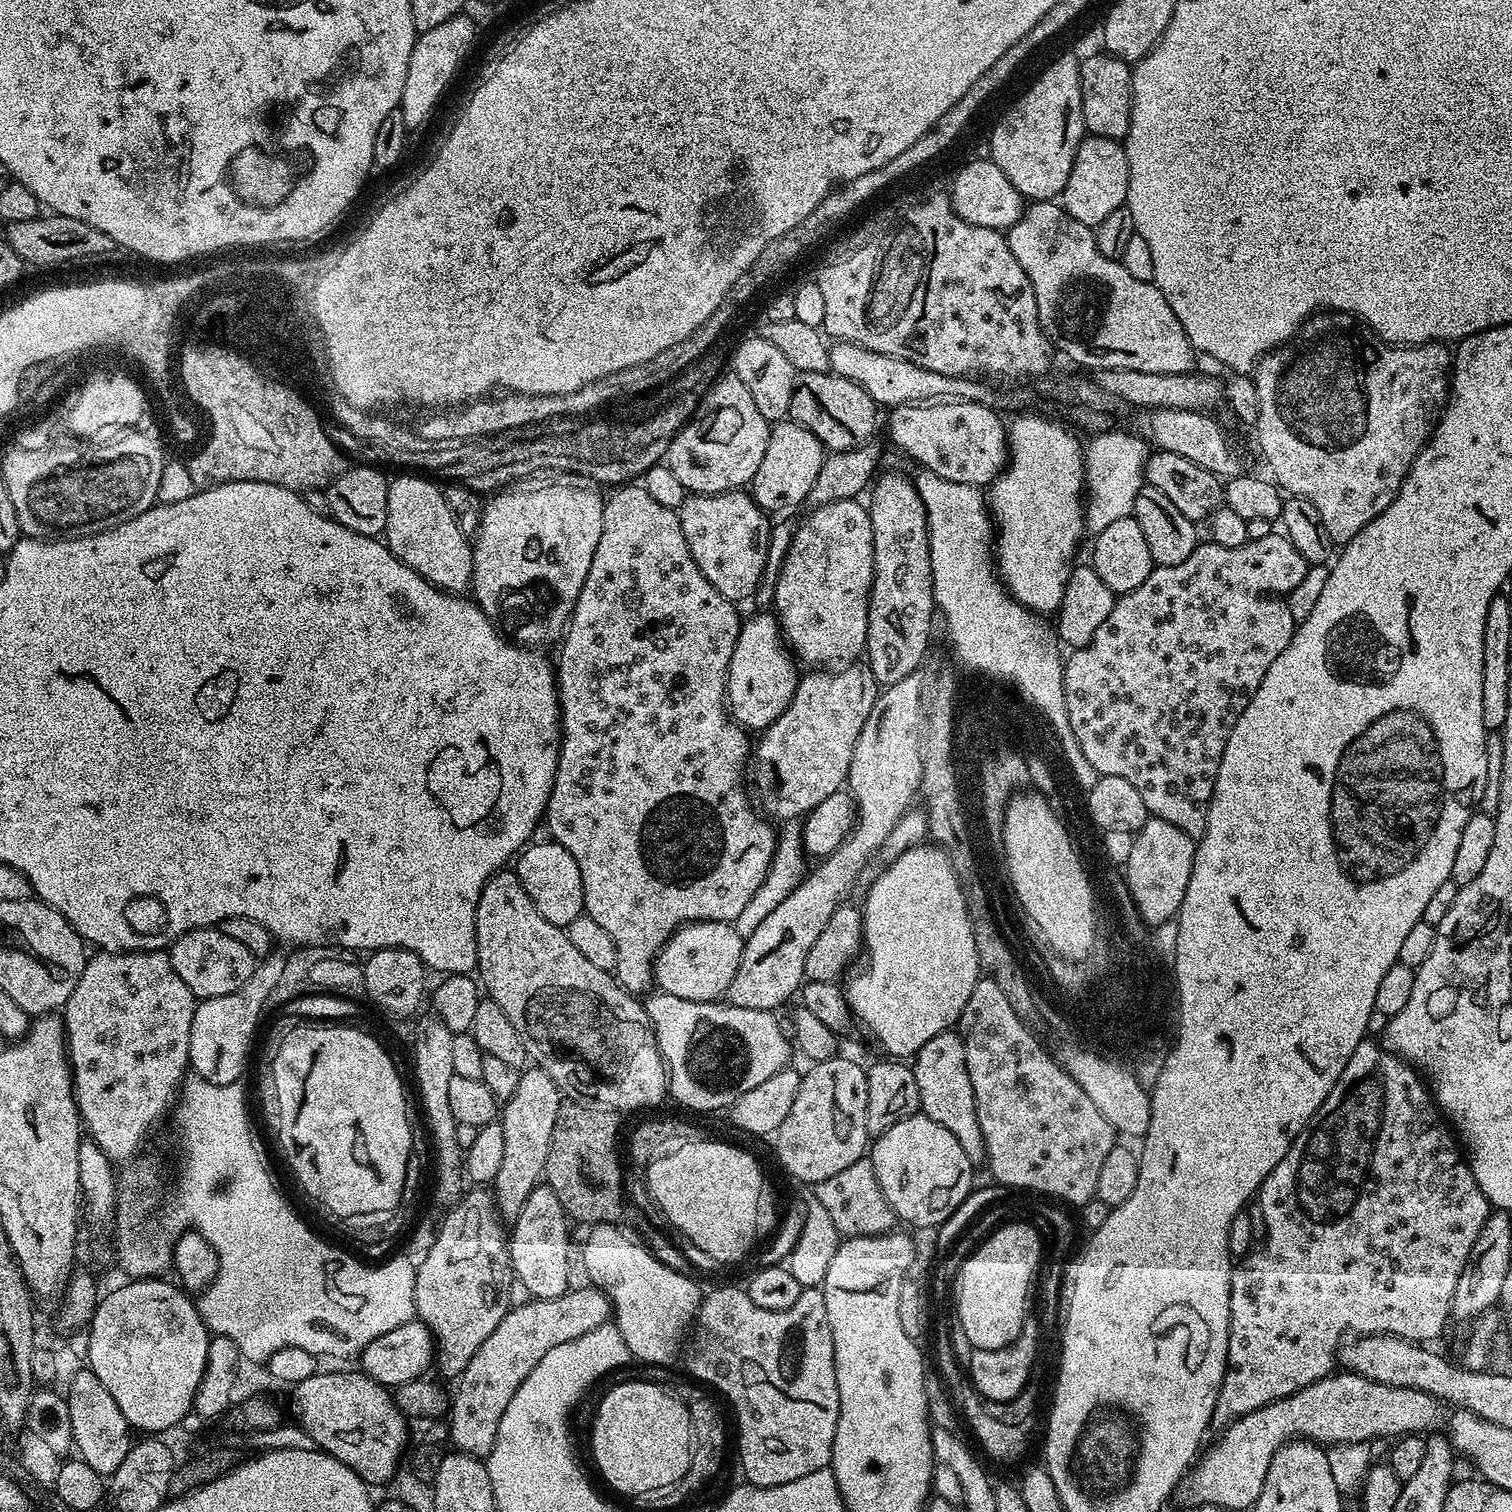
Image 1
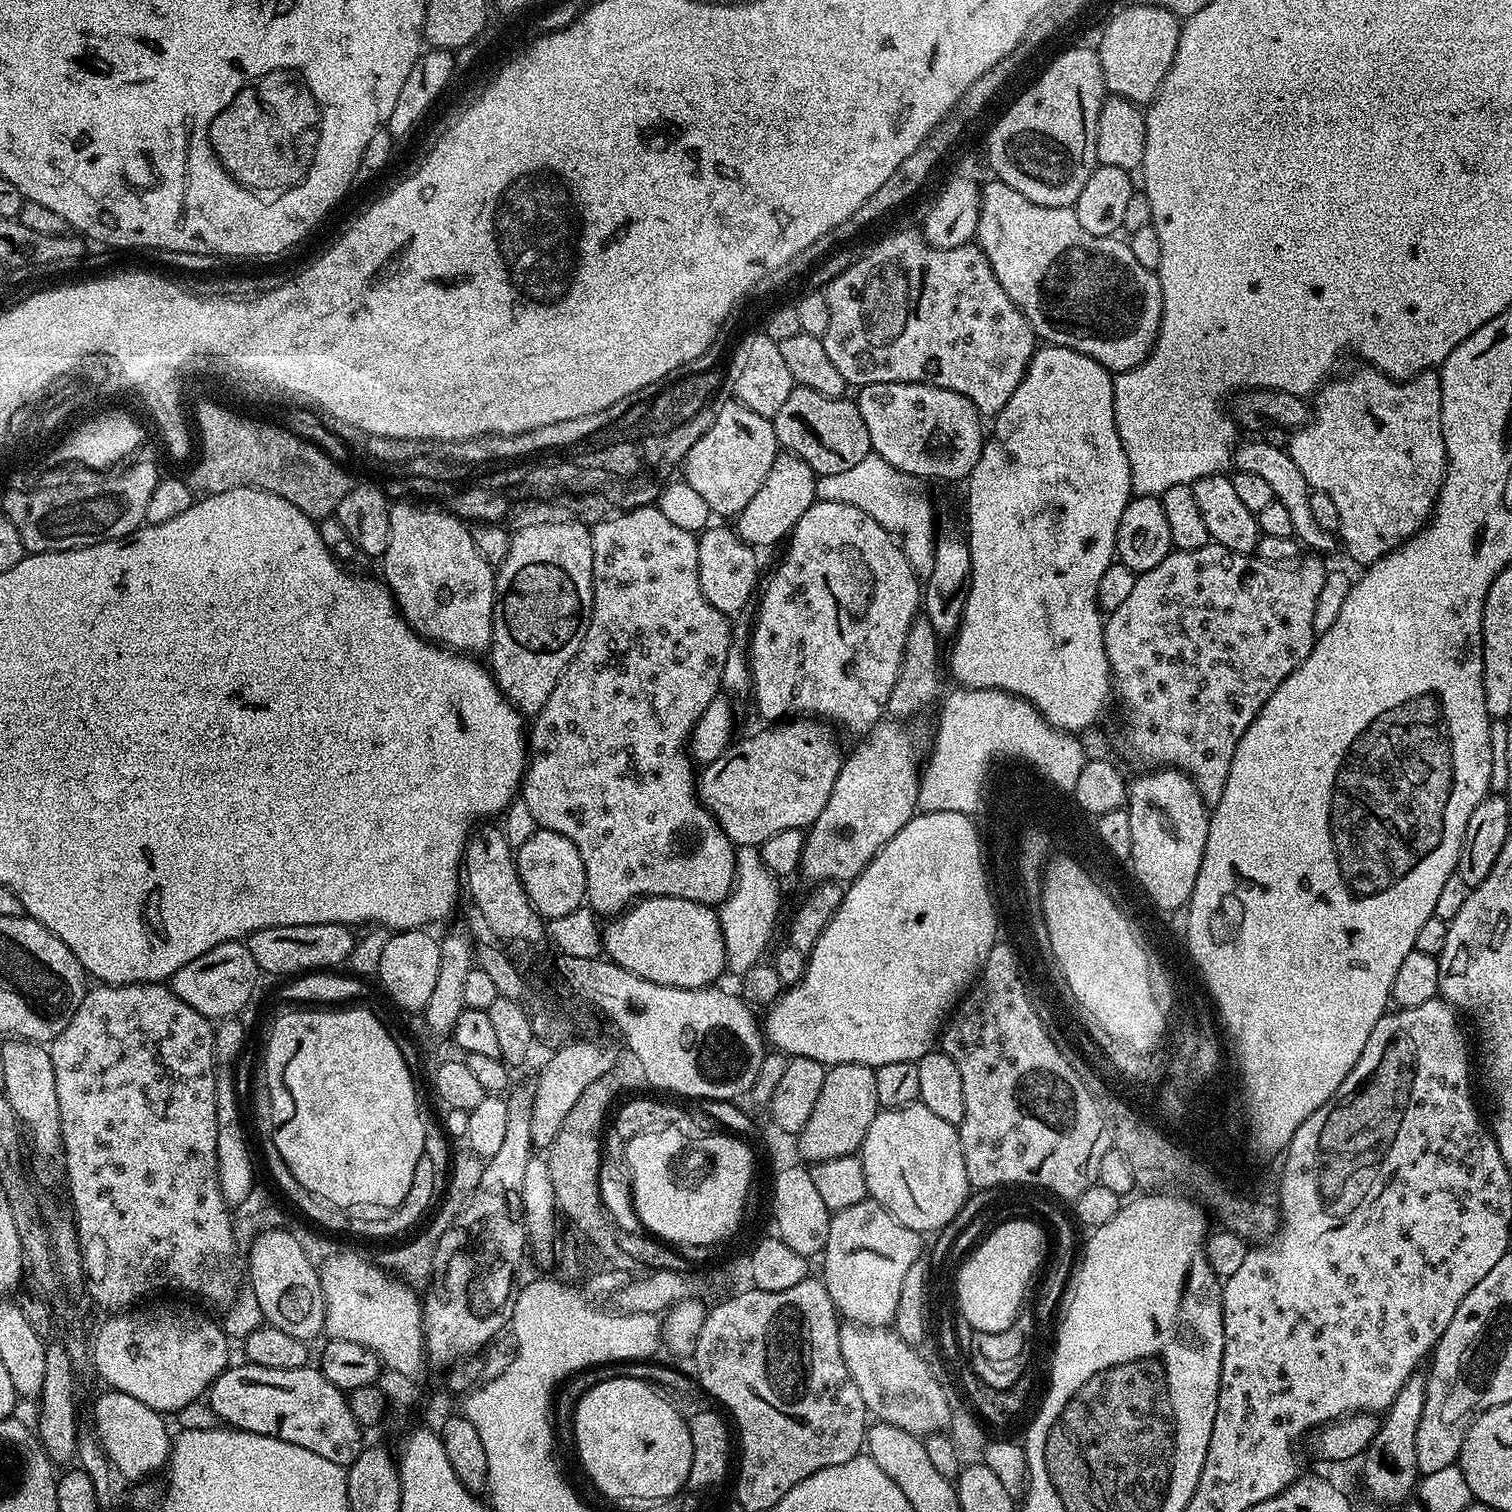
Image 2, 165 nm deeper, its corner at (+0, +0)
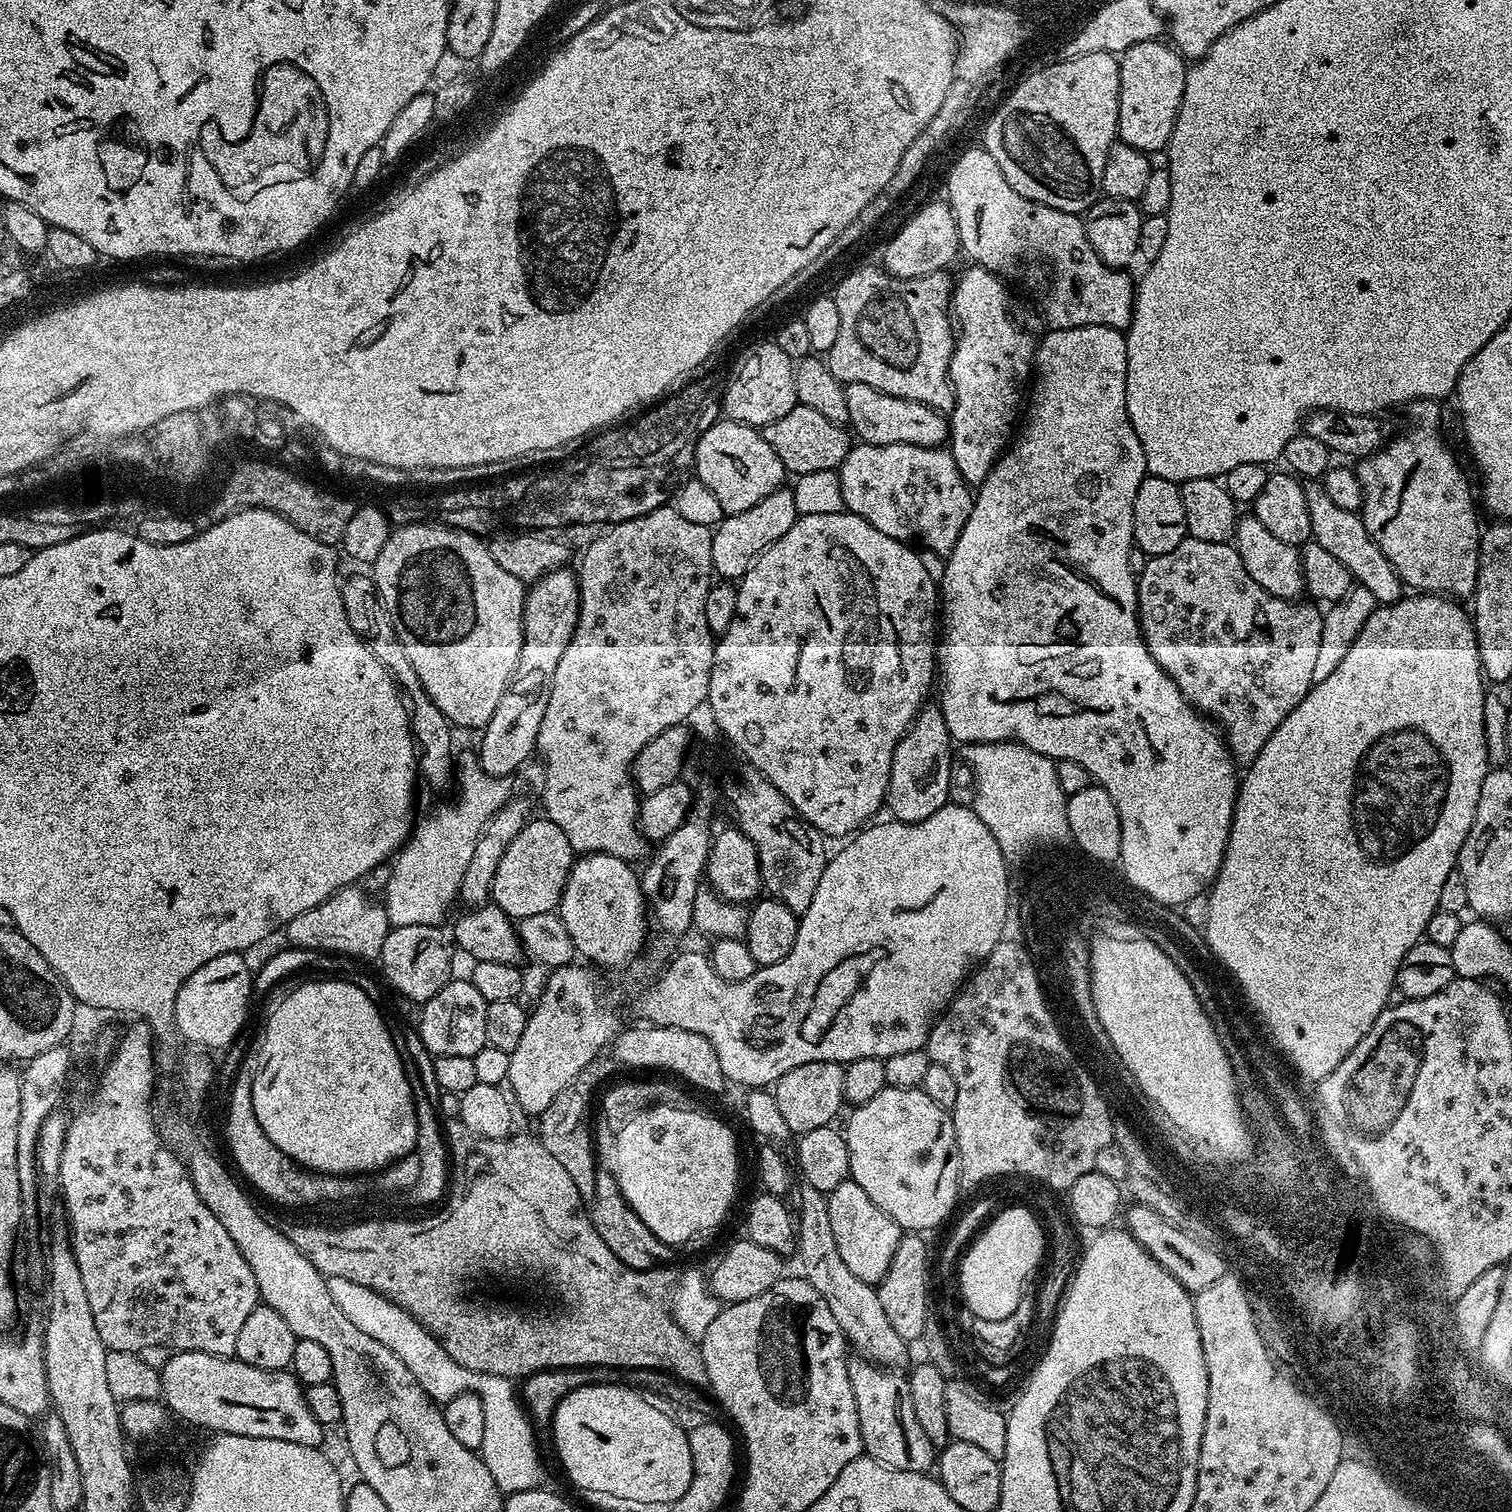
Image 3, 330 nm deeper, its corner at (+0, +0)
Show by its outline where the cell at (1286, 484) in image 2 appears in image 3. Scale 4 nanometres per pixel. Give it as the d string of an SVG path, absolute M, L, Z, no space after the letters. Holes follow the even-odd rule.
M1309 479L1304 484L1306 502L1310 506L1310 526L1312 527L1312 540L1322 546L1327 553L1338 558L1357 585L1366 587L1380 604L1393 604L1401 599L1402 581L1399 574L1390 566L1390 558L1378 550L1378 542L1370 538L1363 519L1350 510L1342 510L1326 494L1323 483L1319 479Z

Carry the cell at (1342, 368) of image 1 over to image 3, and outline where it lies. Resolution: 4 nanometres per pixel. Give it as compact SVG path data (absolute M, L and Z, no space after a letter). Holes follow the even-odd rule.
M1436 400L1411 401L1407 405L1406 411L1408 411L1409 418L1412 419L1412 425L1405 430L1404 436L1398 437L1397 440L1389 439L1377 452L1372 453L1371 456L1363 457L1355 465L1356 476L1362 482L1362 490L1364 491L1362 519L1370 538L1374 538L1374 542L1378 542L1378 550L1382 550L1382 554L1386 554L1386 558L1390 558L1390 566L1394 566L1394 570L1407 587L1408 584L1412 587L1409 589L1420 594L1443 594L1449 598L1464 598L1460 596L1468 598L1475 593L1476 583L1478 582L1482 524L1476 521L1476 504L1472 501L1472 488L1468 485L1468 476L1460 469L1460 464L1456 461L1451 446L1444 441L1444 436L1440 433L1440 408L1438 405L1439 403Z

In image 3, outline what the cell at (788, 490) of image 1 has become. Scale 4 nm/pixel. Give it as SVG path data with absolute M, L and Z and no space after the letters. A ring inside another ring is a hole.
M781 486L774 490L758 506L750 506L750 510L742 510L733 516L725 515L719 524L715 525L712 533L712 566L717 577L723 578L728 582L739 581L740 577L745 576L750 570L752 563L761 556L764 551L798 518L796 507L794 506L794 494L791 487Z

